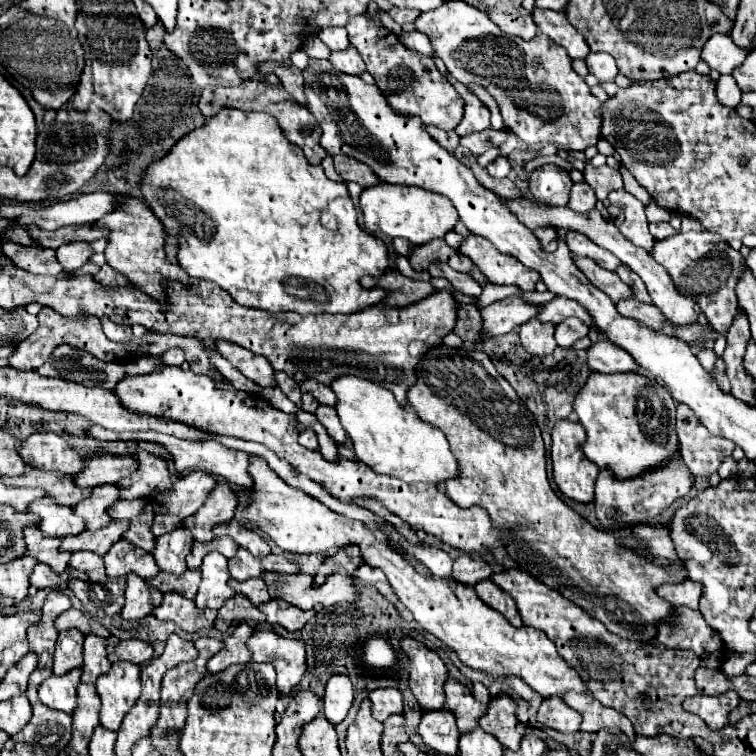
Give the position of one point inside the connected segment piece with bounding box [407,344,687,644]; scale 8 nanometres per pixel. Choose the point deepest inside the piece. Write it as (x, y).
(613, 575)

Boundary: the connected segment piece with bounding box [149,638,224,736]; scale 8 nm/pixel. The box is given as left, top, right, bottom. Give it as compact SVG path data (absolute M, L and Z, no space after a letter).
M200 638L194 643L199 655L191 662L185 664L177 664L175 668L171 668L165 676L163 676L163 684L161 684L161 714L159 714L159 722L157 726L151 730L149 736L165 736L171 732L181 732L185 718L187 718L187 700L189 696L193 696L193 690L197 686L197 682L207 674L205 664L217 653L224 644L222 641L215 638Z

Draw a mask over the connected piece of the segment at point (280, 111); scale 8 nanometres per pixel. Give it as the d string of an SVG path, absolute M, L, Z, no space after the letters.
M267 76L265 82L261 78L249 80L249 82L243 82L241 86L233 86L233 88L205 88L203 94L201 94L201 100L199 100L201 114L205 118L211 118L221 108L239 108L239 110L261 110L261 112L269 112L279 122L279 128L281 128L281 132L285 132L285 138L289 142L297 144L305 152L305 156L307 156L307 160L311 164L321 164L321 160L327 156L327 152L319 144L321 126L317 124L317 120L313 120L313 114L305 106L297 104L285 92L285 88L281 88L281 84L279 84L279 80L275 76Z

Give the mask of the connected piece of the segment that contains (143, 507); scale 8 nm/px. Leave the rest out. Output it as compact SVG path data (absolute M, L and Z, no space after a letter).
M133 500L133 502L117 502L109 508L109 516L115 520L129 520L129 530L125 532L125 540L145 552L153 550L155 536L151 532L153 524L153 504L149 500Z

